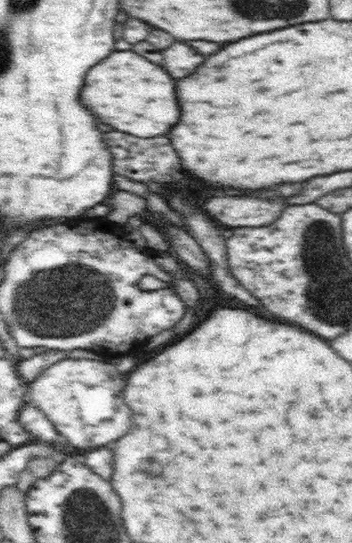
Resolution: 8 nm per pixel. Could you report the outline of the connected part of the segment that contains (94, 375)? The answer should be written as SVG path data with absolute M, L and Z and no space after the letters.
M66 358L52 364L36 380L27 384L25 400L54 422L56 430L72 446L98 448L130 432L132 414L122 398L124 384L126 380L118 370L112 374L112 364L98 362L94 358Z

